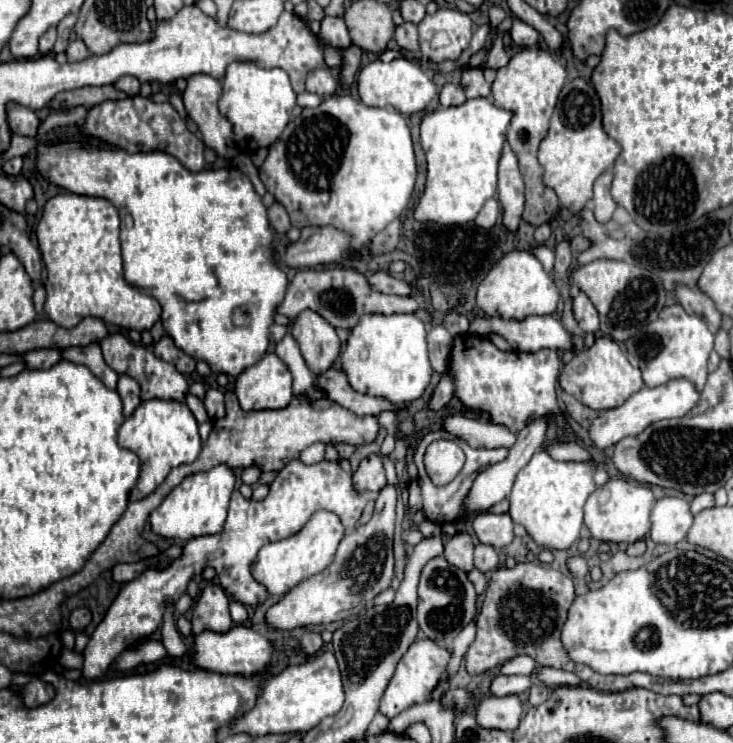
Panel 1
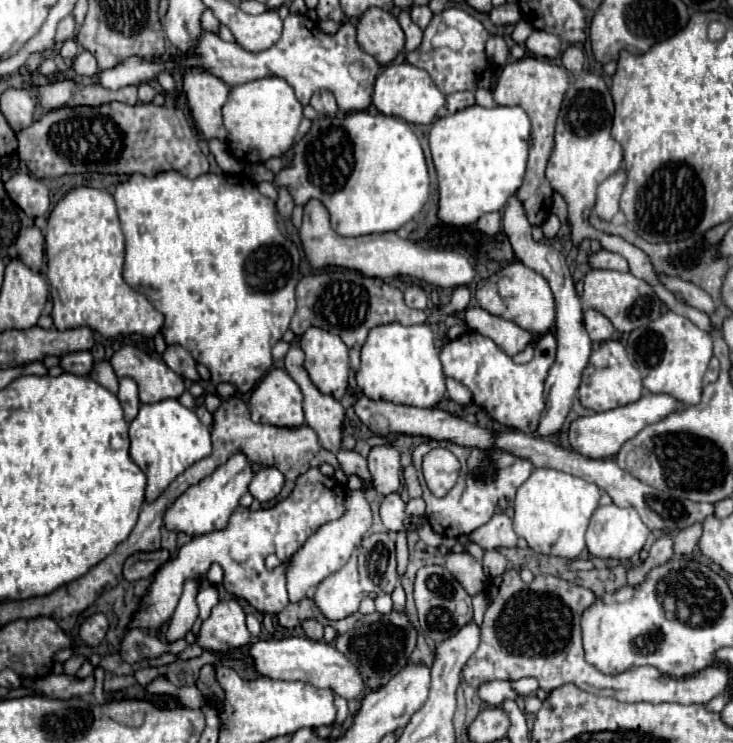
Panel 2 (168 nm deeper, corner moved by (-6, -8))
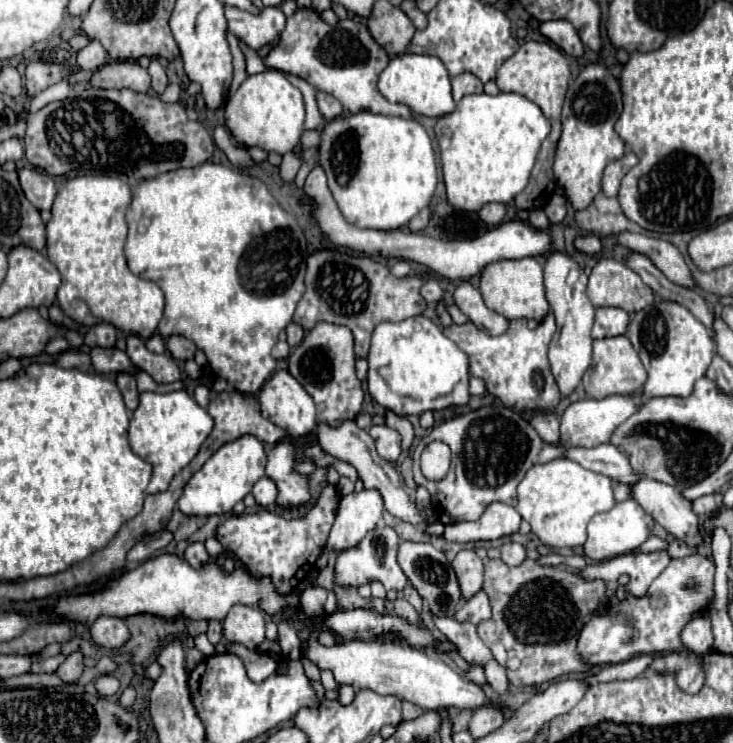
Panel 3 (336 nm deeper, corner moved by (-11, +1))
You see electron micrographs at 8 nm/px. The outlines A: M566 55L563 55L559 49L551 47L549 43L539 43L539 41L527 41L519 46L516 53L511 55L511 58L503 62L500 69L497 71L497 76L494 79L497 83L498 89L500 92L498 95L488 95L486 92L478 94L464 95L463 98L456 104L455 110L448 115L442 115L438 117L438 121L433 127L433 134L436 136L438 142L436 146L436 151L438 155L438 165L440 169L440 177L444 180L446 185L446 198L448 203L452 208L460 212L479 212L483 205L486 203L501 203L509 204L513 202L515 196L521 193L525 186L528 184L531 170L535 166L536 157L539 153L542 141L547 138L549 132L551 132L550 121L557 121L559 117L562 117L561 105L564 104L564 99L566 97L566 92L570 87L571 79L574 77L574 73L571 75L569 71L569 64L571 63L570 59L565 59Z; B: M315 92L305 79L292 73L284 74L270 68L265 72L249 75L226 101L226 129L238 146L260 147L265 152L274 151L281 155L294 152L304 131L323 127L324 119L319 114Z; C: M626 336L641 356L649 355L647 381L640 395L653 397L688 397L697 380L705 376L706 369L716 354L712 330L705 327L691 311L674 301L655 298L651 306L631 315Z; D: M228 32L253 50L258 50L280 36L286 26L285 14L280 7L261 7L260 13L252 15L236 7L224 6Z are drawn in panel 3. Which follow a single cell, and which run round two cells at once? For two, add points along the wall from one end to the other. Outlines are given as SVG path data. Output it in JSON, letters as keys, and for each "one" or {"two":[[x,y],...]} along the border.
{"A":{"two":[[500,92],[512,91],[526,96],[542,110],[544,116],[549,121]]},"B":{"two":[[286,74],[286,78],[302,94],[305,107],[304,130]]},"C":"one","D":"one"}

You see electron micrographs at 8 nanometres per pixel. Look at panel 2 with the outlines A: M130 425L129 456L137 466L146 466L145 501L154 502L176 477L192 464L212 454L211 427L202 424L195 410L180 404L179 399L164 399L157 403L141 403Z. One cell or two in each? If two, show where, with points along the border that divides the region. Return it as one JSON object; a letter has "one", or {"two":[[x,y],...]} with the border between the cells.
{"A":"one"}

